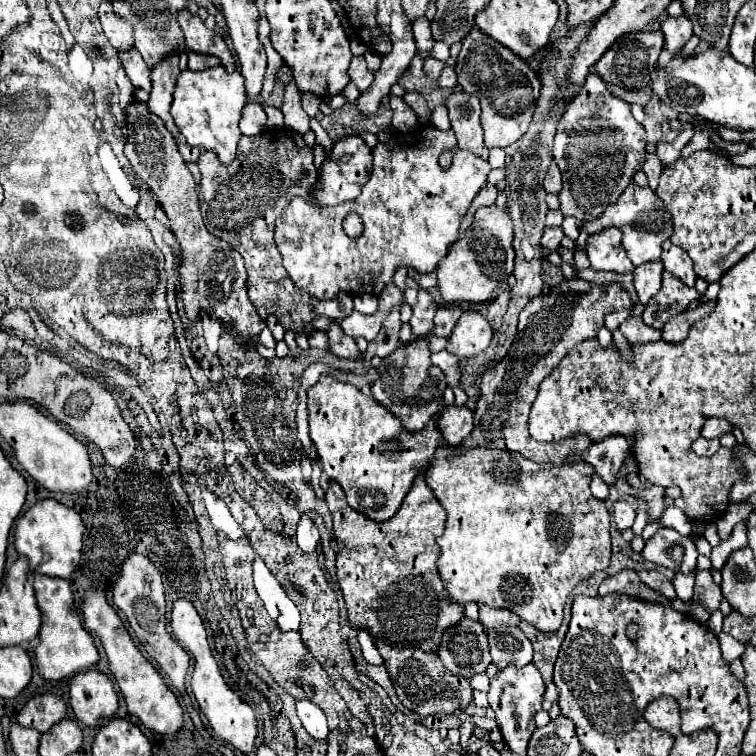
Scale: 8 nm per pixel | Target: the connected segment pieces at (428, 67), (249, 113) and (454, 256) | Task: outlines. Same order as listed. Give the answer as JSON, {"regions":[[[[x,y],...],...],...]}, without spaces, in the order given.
{"regions":[[[[427,59],[425,61],[425,75],[427,77],[431,77],[433,81],[437,81],[439,79],[439,73],[441,73],[441,69],[445,67],[445,63],[443,61],[435,61],[435,59]]],[[[247,103],[243,107],[243,117],[241,117],[239,125],[241,125],[243,135],[255,137],[255,135],[259,135],[259,133],[263,133],[267,129],[265,121],[267,121],[267,117],[265,117],[263,107],[259,103]]],[[[489,207],[477,209],[471,227],[465,237],[453,245],[449,255],[439,261],[439,289],[445,305],[455,303],[487,303],[493,301],[495,289],[507,281],[513,273],[513,219],[509,217],[507,207]]]]}

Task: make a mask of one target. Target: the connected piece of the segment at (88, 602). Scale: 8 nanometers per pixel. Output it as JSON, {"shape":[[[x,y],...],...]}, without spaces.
{"shape":[[[99,589],[87,591],[85,601],[83,601],[83,615],[85,615],[85,627],[99,637],[99,641],[107,653],[109,669],[115,675],[115,681],[125,697],[129,713],[139,717],[139,721],[147,729],[155,729],[157,733],[163,733],[163,735],[177,733],[183,725],[183,709],[181,709],[175,693],[165,685],[159,671],[139,653],[139,649],[135,647],[123,621],[119,619],[115,609],[105,601],[103,591],[99,591]]]}

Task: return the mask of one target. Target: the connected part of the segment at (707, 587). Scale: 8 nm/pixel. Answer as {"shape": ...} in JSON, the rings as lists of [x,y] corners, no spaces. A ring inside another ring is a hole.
{"shape":[[[697,571],[695,577],[697,577],[697,583],[695,583],[693,601],[701,601],[703,605],[707,605],[707,609],[717,611],[723,599],[721,587],[713,583],[713,577],[709,571]]]}

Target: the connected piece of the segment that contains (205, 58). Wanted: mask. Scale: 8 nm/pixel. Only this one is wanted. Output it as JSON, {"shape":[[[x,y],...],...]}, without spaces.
{"shape":[[[187,51],[187,57],[189,57],[189,69],[191,71],[203,71],[203,69],[211,69],[211,67],[219,65],[219,59],[211,57],[211,55],[199,55],[193,51]]]}

